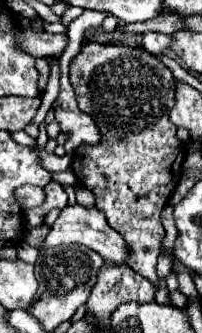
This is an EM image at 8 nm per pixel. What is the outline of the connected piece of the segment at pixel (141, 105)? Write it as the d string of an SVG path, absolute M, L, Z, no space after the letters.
M87 43L81 47L81 53L71 61L69 81L77 95L79 109L91 115L101 131L101 141L97 145L79 145L75 149L71 169L79 183L93 191L95 207L107 215L109 225L125 239L129 249L127 265L153 283L155 303L171 305L165 281L157 279L157 257L161 253L161 243L165 237L159 213L169 201L173 189L177 187L181 179L181 165L185 161L185 145L175 137L177 127L167 121L169 109L173 107L175 77L163 63L159 63L143 49Z

